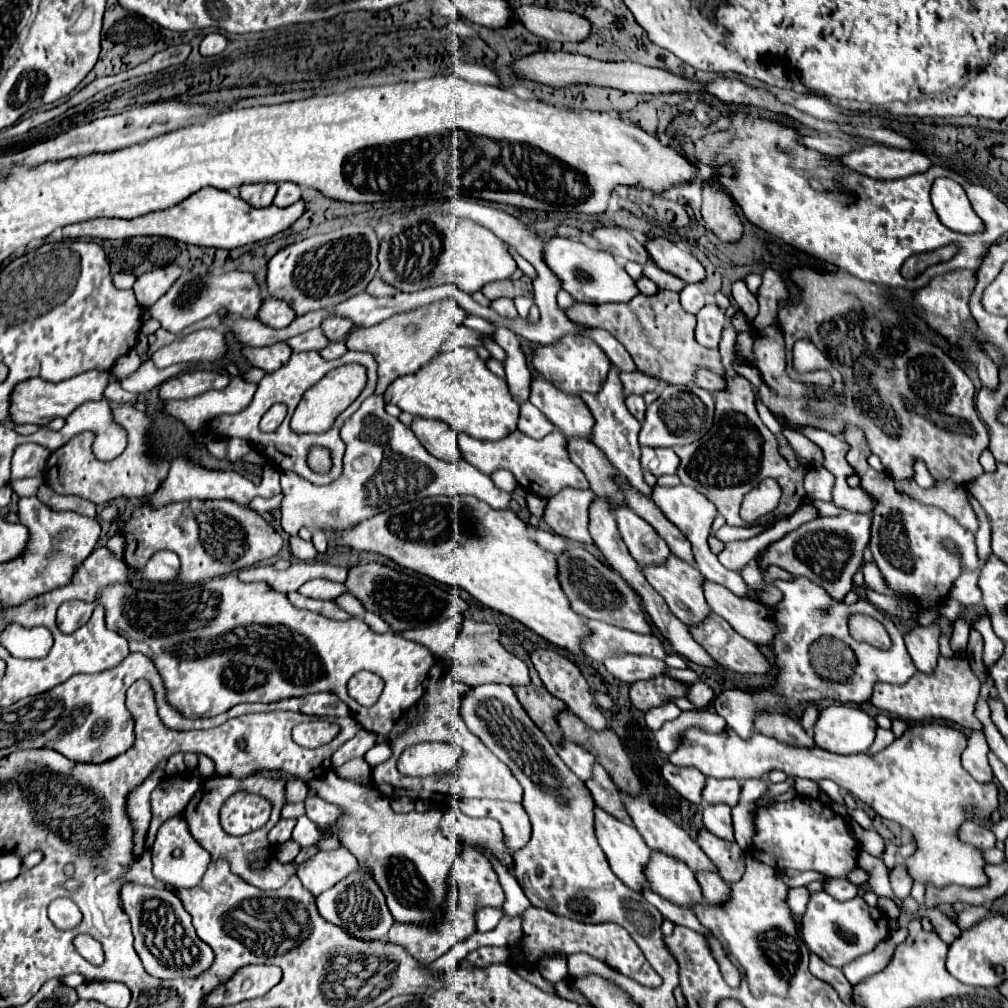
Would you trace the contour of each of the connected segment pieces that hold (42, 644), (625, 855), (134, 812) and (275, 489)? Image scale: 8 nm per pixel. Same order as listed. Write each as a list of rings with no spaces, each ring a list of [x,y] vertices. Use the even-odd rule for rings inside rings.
[[[10,624],[10,628],[2,632],[2,646],[6,646],[14,658],[44,658],[52,645],[52,635],[43,626],[22,628],[18,624]]]
[[[594,806],[594,830],[596,830],[596,838],[598,838],[598,844],[600,848],[604,850],[608,862],[610,862],[610,868],[612,872],[624,882],[628,884],[630,888],[634,890],[642,890],[644,886],[644,864],[648,862],[650,858],[650,848],[646,846],[646,842],[642,840],[642,836],[638,834],[638,830],[634,826],[628,826],[624,824],[622,820],[610,816],[608,812],[604,812],[600,806]]]
[[[163,769],[154,772],[128,796],[127,810],[134,828],[134,858],[139,858],[144,851],[145,836],[151,820],[150,795],[158,784],[166,777]]]
[[[176,458],[166,482],[162,484],[162,490],[158,490],[156,494],[150,496],[150,504],[154,508],[162,508],[170,502],[186,502],[186,500],[196,500],[196,498],[198,500],[228,500],[230,498],[241,505],[247,505],[256,496],[272,498],[281,491],[280,472],[276,468],[272,468],[270,464],[264,466],[262,484],[257,486],[248,479],[242,478],[237,472],[210,472],[196,464],[190,464],[186,458]],[[234,490],[236,490],[236,494],[234,494]]]

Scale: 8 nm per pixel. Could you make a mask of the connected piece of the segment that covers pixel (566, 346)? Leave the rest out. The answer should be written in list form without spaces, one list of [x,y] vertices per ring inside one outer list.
[[[564,336],[554,344],[546,344],[534,352],[532,364],[536,372],[546,376],[546,380],[552,380],[554,386],[568,394],[580,394],[580,392],[598,392],[602,382],[606,380],[606,372],[610,368],[608,356],[600,350],[596,342],[584,336]]]

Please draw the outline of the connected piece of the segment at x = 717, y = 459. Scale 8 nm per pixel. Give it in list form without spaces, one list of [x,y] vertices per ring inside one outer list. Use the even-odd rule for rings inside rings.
[[[724,372],[722,378],[726,382],[726,388],[714,392],[716,414],[710,432],[702,436],[698,442],[692,442],[690,446],[674,448],[674,452],[680,456],[678,476],[682,484],[702,492],[726,518],[726,524],[750,526],[740,518],[740,504],[754,486],[758,486],[766,478],[774,478],[782,488],[782,498],[778,508],[768,514],[768,520],[774,514],[794,514],[802,502],[802,496],[806,496],[802,482],[808,470],[808,462],[800,458],[804,468],[792,470],[778,452],[776,436],[764,426],[756,412],[752,384],[738,374],[730,376],[728,372]]]

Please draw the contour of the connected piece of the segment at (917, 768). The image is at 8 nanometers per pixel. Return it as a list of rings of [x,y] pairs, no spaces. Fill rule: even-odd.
[[[948,724],[908,726],[900,738],[872,758],[866,758],[866,754],[840,756],[822,748],[790,748],[764,734],[742,740],[730,728],[724,734],[706,734],[694,728],[690,730],[690,742],[692,746],[682,746],[670,754],[674,766],[698,768],[708,778],[748,780],[762,778],[770,770],[782,770],[788,776],[800,776],[814,782],[830,778],[868,804],[878,816],[898,822],[914,836],[916,852],[906,860],[906,868],[914,880],[936,888],[948,884],[982,888],[988,884],[984,872],[988,862],[984,860],[982,850],[962,842],[958,830],[968,822],[968,808],[980,820],[986,820],[998,810],[998,786],[994,782],[982,784],[964,770],[960,754],[964,752],[968,738]]]

